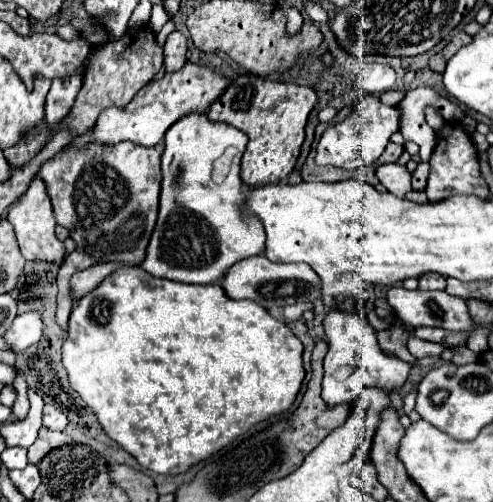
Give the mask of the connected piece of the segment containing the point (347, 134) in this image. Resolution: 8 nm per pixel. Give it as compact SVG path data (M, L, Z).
M362 95L356 105L354 113L344 121L328 127L318 143L316 149L316 163L318 165L332 165L340 169L358 169L362 165L372 165L384 151L392 133L400 131L400 111L398 107L388 107L376 95Z

